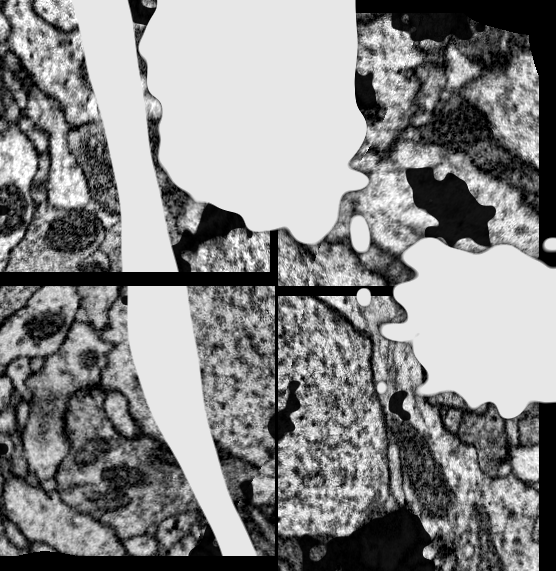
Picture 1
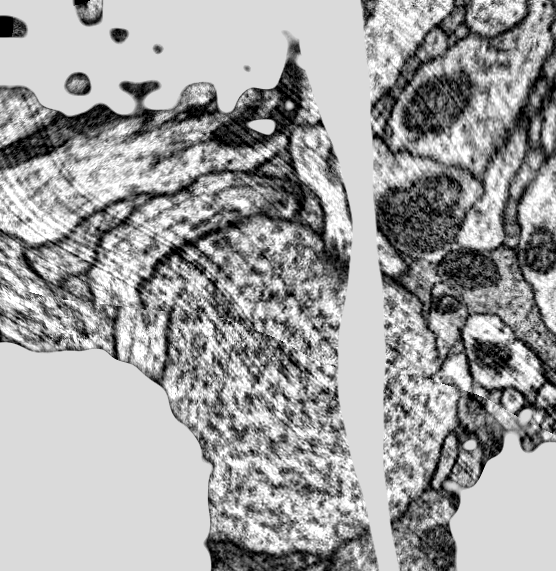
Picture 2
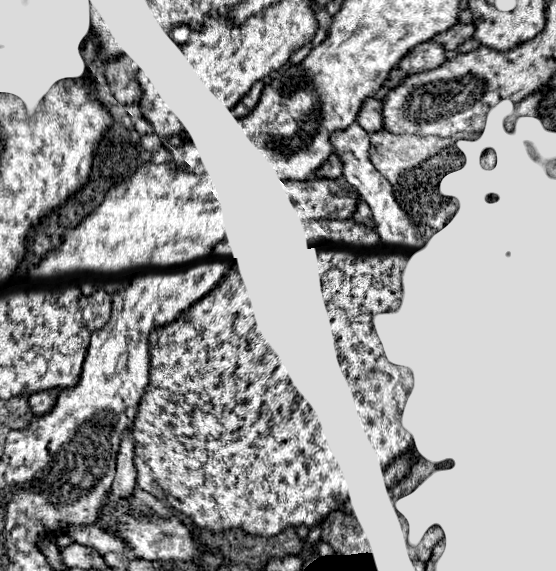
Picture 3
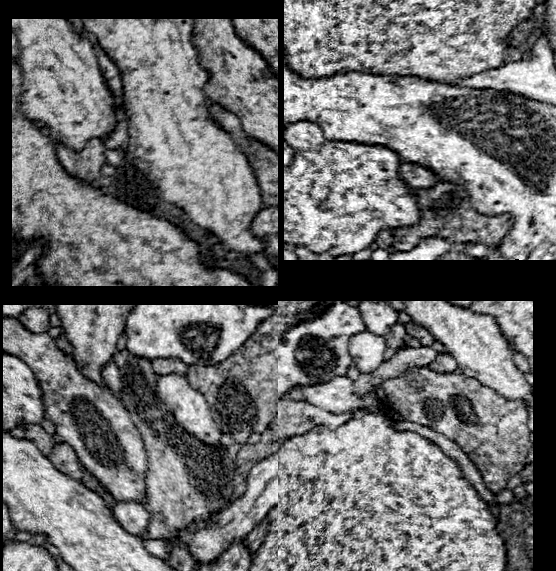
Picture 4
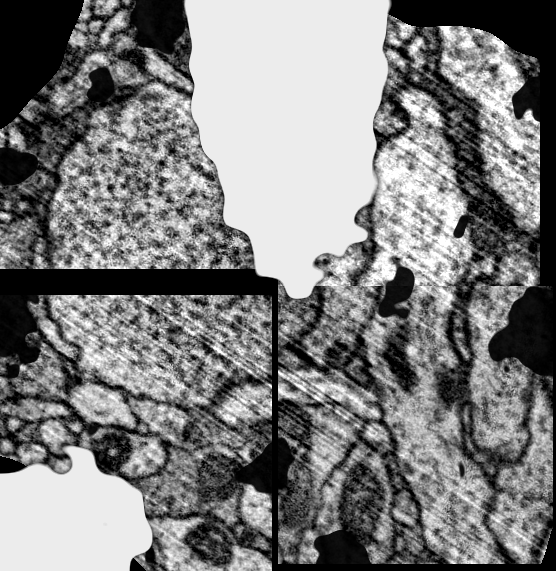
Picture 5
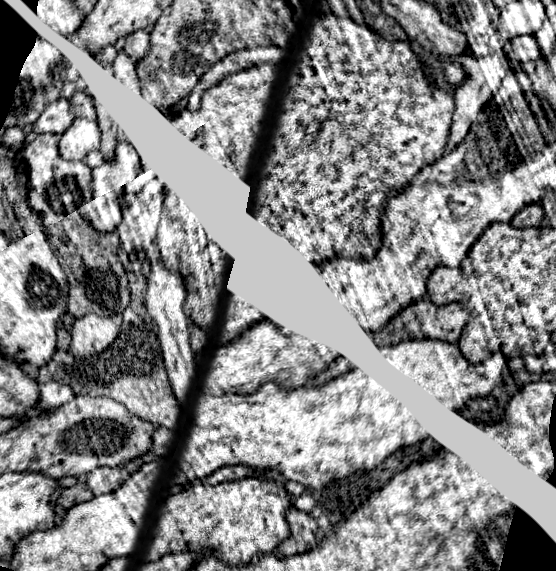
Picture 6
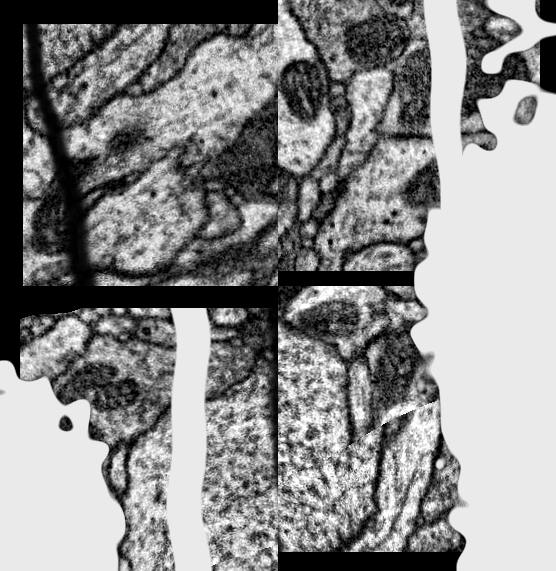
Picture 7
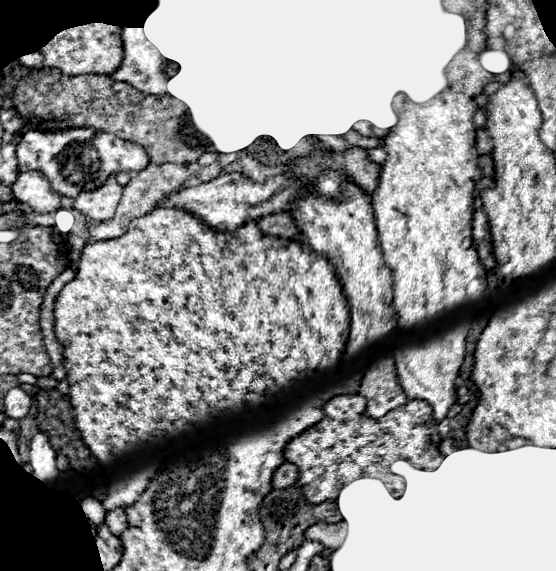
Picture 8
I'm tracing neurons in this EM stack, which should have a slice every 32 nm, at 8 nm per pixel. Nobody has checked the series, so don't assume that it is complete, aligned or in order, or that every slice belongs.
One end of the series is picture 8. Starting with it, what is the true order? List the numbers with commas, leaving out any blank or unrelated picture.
8, 4, 6, 5, 3, 1, 2, 7

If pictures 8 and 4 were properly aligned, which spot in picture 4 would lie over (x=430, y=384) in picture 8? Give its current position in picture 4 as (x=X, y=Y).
(x=237, y=214)

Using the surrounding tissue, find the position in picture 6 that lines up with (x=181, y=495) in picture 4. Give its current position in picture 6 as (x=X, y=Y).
(x=147, y=390)

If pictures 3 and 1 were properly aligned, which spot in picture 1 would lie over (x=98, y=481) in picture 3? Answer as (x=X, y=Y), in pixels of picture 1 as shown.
(x=414, y=497)

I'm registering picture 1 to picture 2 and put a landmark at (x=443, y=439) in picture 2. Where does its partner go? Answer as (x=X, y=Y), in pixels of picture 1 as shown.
(x=122, y=391)

